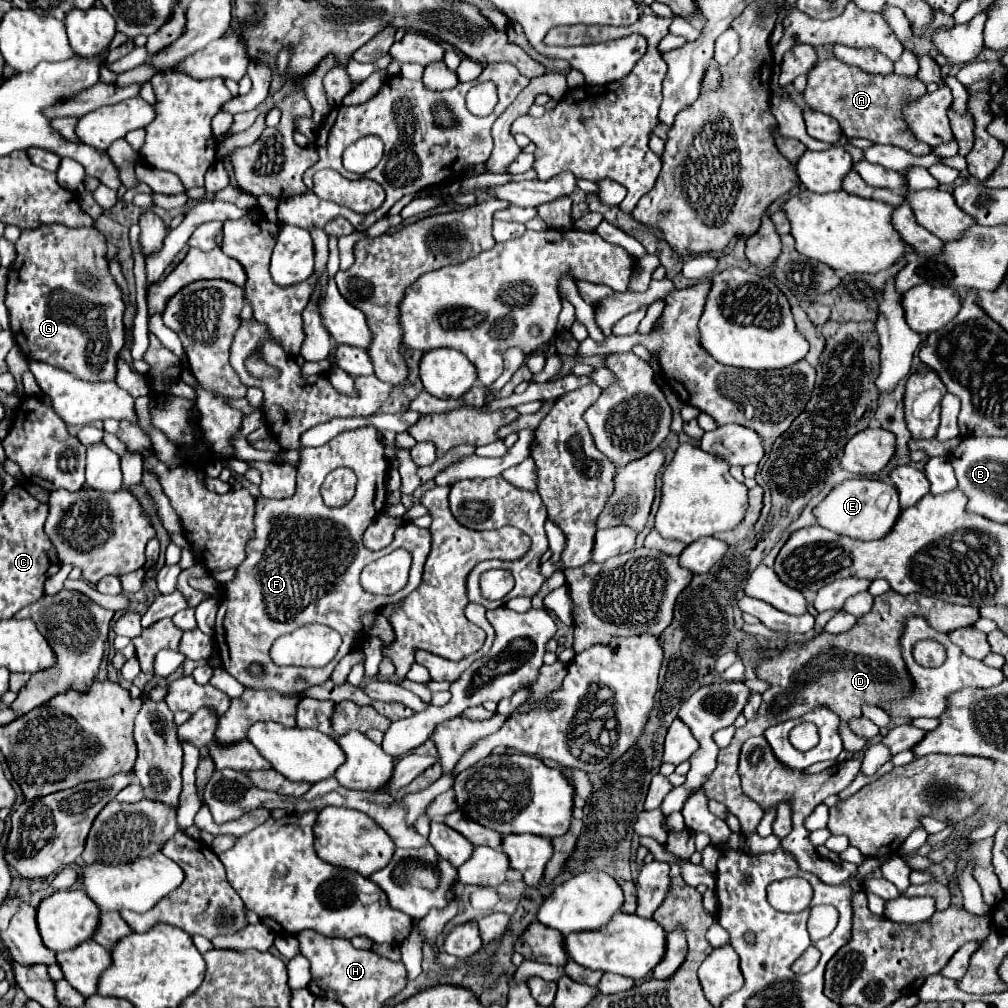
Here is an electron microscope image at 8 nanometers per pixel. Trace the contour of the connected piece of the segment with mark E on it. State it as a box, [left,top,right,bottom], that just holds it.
[813,479,901,541]

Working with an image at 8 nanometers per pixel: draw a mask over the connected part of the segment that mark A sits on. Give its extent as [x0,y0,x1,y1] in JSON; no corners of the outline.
[803,57,931,155]

